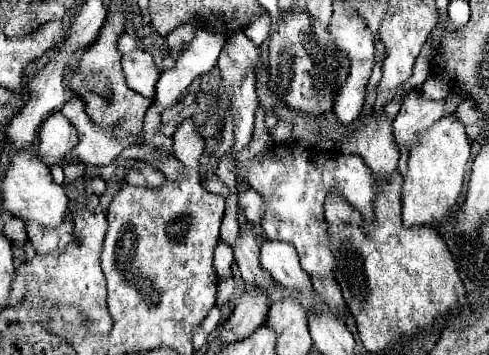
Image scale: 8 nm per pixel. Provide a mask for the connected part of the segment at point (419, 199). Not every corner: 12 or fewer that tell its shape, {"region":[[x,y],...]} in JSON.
{"region":[[446,116],[418,134],[402,222],[432,226],[456,204],[470,142]]}

